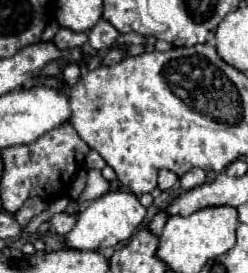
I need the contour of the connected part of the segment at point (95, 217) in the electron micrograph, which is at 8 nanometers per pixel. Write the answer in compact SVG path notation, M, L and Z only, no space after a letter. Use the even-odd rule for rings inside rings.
M111 190L103 194L101 198L93 200L83 212L77 216L75 228L65 236L65 242L69 248L75 250L99 250L99 248L111 248L121 242L127 242L137 226L145 220L147 208L137 200L135 194L131 192L121 192L121 190Z

